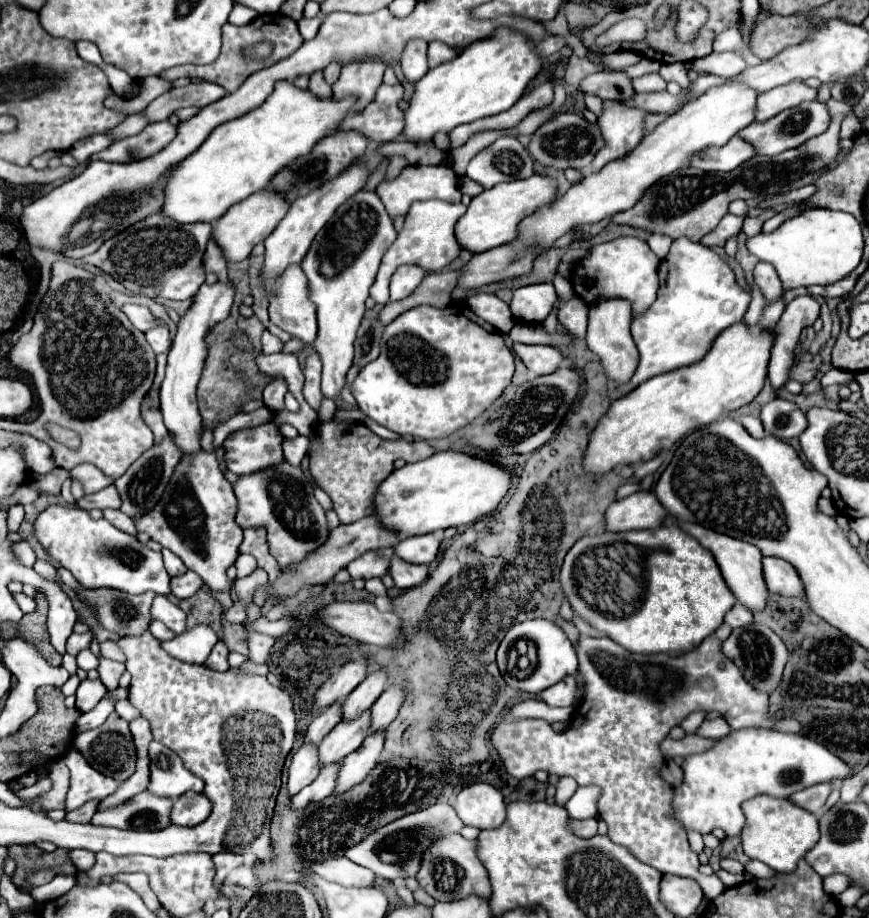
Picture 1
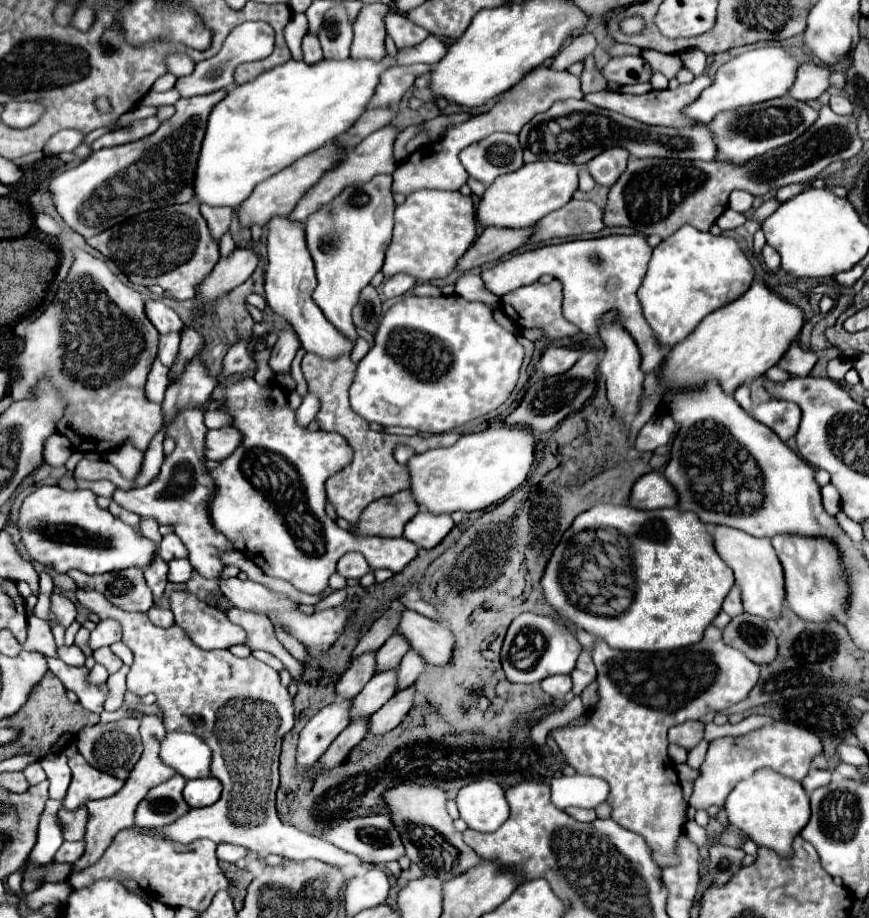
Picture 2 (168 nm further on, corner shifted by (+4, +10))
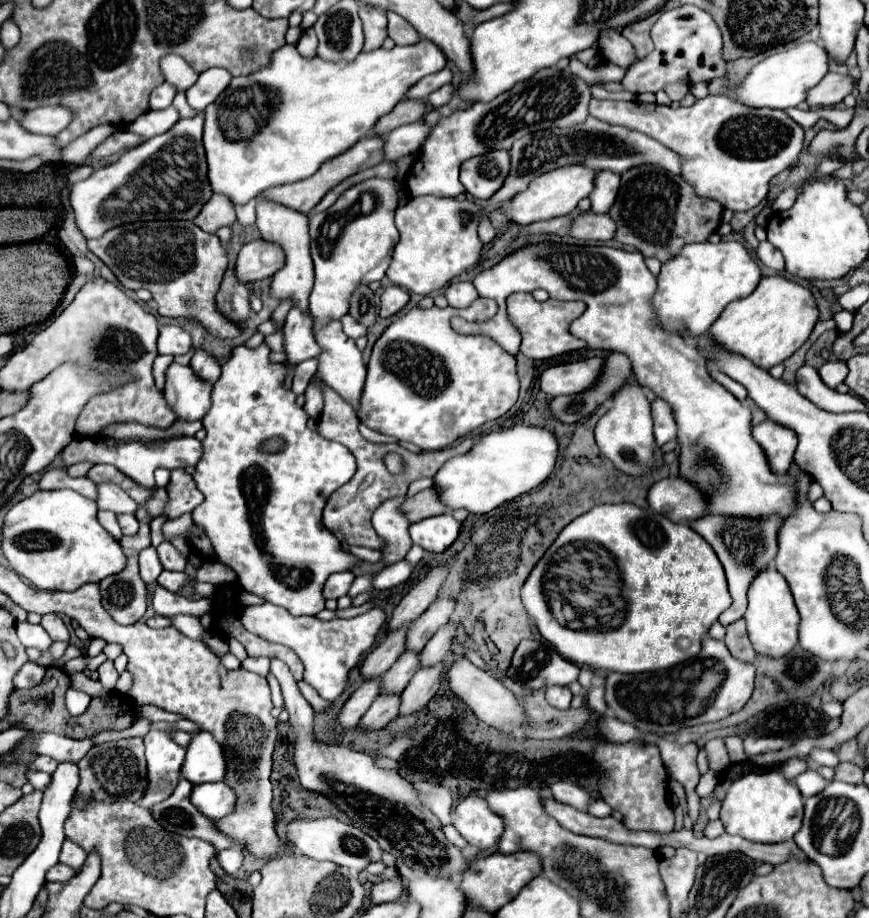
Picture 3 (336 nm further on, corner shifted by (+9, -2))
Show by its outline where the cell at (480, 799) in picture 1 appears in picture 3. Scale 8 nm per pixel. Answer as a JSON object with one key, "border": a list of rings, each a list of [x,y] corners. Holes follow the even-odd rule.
{"border":[[[467,796],[453,810],[453,826],[477,850],[495,850],[501,834],[503,820],[489,810],[481,796]]]}

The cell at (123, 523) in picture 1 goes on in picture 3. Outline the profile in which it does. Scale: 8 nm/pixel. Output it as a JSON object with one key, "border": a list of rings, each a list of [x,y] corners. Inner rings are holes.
{"border":[[[119,514],[117,520],[119,520],[119,526],[121,526],[123,534],[133,536],[139,530],[139,522],[137,522],[137,518],[133,514]]]}

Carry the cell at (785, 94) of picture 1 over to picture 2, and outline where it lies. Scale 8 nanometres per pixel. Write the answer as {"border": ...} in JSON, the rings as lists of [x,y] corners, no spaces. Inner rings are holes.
{"border":[[[804,64],[796,72],[796,80],[790,86],[786,96],[796,100],[816,100],[824,90],[830,88],[828,84],[830,68],[824,64]]]}

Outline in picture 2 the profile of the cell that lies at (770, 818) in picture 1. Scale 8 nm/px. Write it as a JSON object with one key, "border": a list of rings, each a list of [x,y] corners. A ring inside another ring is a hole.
{"border":[[[762,768],[754,776],[738,782],[726,800],[726,814],[732,826],[742,830],[758,846],[772,848],[778,856],[790,858],[794,854],[792,840],[810,820],[810,798],[800,782],[780,776],[770,768]]]}

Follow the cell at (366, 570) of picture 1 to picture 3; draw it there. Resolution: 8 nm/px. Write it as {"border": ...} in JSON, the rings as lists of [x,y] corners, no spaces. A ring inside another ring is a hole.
{"border":[[[345,570],[345,572],[337,572],[337,574],[331,574],[323,586],[323,596],[325,598],[341,598],[349,592],[351,584],[353,584],[353,572]]]}

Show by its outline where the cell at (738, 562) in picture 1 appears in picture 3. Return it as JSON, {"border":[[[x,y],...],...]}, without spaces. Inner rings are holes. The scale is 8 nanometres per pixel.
{"border":[[[767,568],[765,572],[759,572],[749,588],[749,608],[743,616],[747,620],[747,630],[753,648],[761,656],[787,656],[793,652],[793,648],[799,644],[799,612],[793,604],[793,596],[789,592],[789,586],[785,584],[785,578],[775,570]]]}

